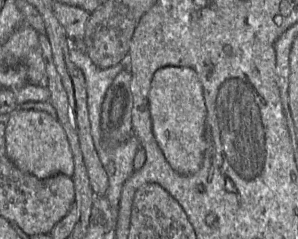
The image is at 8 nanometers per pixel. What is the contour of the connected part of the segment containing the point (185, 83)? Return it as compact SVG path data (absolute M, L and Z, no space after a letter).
M165 66L152 78L148 94L153 134L174 171L189 176L198 172L205 153L206 105L197 73L186 66Z

